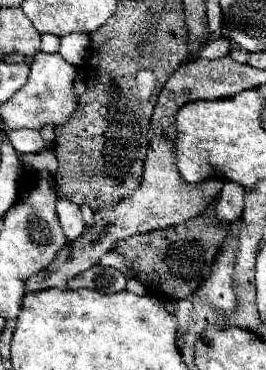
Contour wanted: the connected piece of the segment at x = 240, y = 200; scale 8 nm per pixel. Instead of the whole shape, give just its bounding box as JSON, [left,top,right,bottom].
[218,182,244,222]

